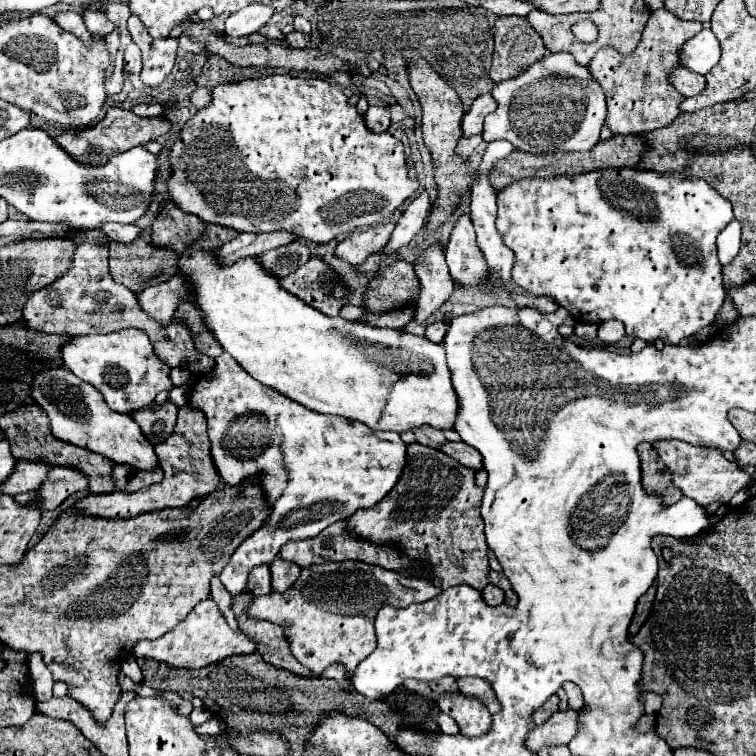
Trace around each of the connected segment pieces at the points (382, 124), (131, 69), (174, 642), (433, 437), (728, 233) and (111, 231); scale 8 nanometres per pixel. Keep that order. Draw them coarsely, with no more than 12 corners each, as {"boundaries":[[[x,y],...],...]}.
{"boundaries":[[[369,107],[365,123],[373,133],[389,129],[389,109]],[[130,43],[125,50],[125,73],[142,70],[141,50]],[[213,599],[135,655],[201,669],[255,651]],[[433,427],[413,431],[417,443],[441,449],[445,435]],[[733,219],[717,237],[718,258],[726,266],[737,255],[741,225]],[[107,223],[101,227],[113,241],[131,243],[141,227]]]}

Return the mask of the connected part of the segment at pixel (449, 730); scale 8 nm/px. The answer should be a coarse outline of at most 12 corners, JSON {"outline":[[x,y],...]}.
{"outline":[[439,713],[437,721],[443,733],[457,735],[459,727],[453,717]]}

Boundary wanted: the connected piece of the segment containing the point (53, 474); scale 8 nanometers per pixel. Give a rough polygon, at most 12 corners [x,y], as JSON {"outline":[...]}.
{"outline":[[53,467],[31,507],[57,509],[69,495],[87,489],[85,475]]}

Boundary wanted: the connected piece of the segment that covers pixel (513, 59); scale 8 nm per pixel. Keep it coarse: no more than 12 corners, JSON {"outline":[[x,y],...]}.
{"outline":[[497,17],[493,83],[541,61],[545,45],[525,17]]}

